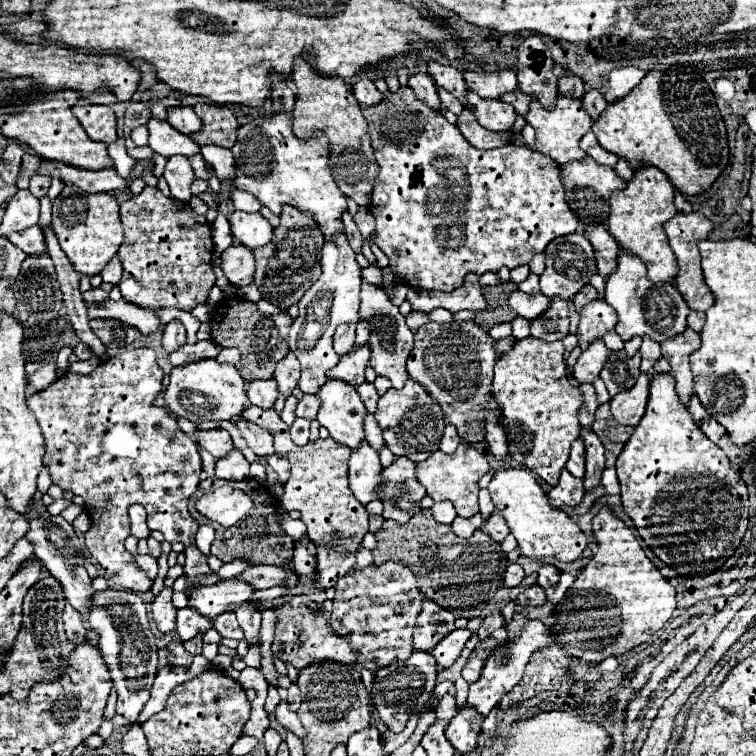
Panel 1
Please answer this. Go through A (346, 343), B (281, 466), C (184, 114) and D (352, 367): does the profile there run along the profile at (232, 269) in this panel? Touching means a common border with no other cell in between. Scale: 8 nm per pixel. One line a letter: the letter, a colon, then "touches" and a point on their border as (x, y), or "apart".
A: apart
B: apart
C: apart
D: apart

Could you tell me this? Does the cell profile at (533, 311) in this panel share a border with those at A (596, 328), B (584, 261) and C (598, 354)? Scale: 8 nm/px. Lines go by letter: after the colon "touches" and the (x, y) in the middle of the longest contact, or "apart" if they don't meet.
A: apart
B: touches (545, 295)
C: apart

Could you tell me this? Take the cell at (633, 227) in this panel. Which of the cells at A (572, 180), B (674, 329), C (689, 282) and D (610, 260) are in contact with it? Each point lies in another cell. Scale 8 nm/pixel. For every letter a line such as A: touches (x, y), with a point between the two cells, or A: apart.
A: touches (609, 201)
B: touches (645, 267)
C: touches (670, 246)
D: touches (613, 237)

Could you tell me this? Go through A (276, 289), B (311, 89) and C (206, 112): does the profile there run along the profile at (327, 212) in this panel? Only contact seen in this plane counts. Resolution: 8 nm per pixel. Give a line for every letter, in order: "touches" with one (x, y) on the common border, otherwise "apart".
A: touches (308, 215)
B: touches (329, 151)
C: touches (236, 137)

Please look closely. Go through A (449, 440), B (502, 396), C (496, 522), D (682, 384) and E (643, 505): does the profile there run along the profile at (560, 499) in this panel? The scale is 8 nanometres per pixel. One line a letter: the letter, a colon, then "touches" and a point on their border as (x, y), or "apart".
A: apart
B: touches (559, 477)
C: apart
D: apart
E: apart

